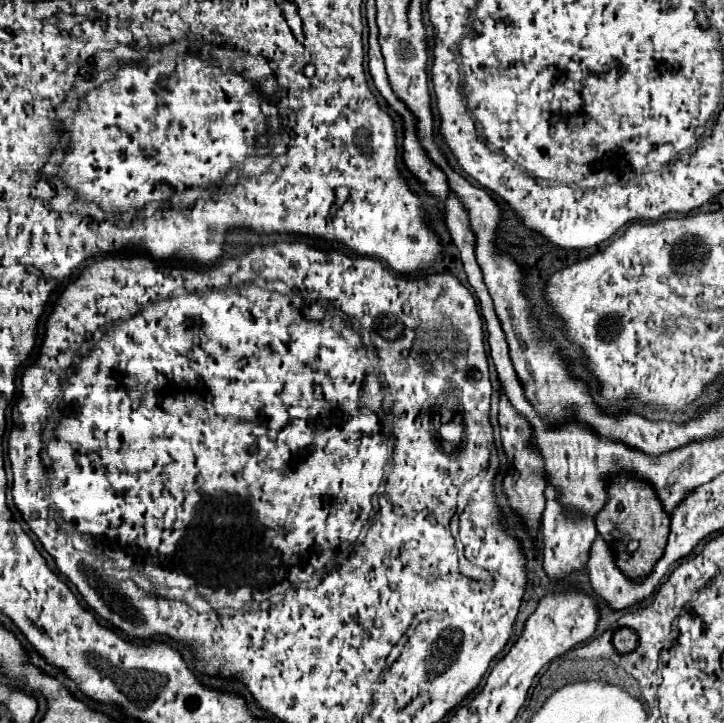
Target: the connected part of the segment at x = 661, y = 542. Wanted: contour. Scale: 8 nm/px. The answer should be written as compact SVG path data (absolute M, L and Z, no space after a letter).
M616 479L616 483L612 483L612 499L608 499L608 507L600 511L596 529L610 545L616 567L634 583L644 581L652 573L656 561L662 559L668 541L668 517L660 511L660 503L652 499L652 491L634 479Z

